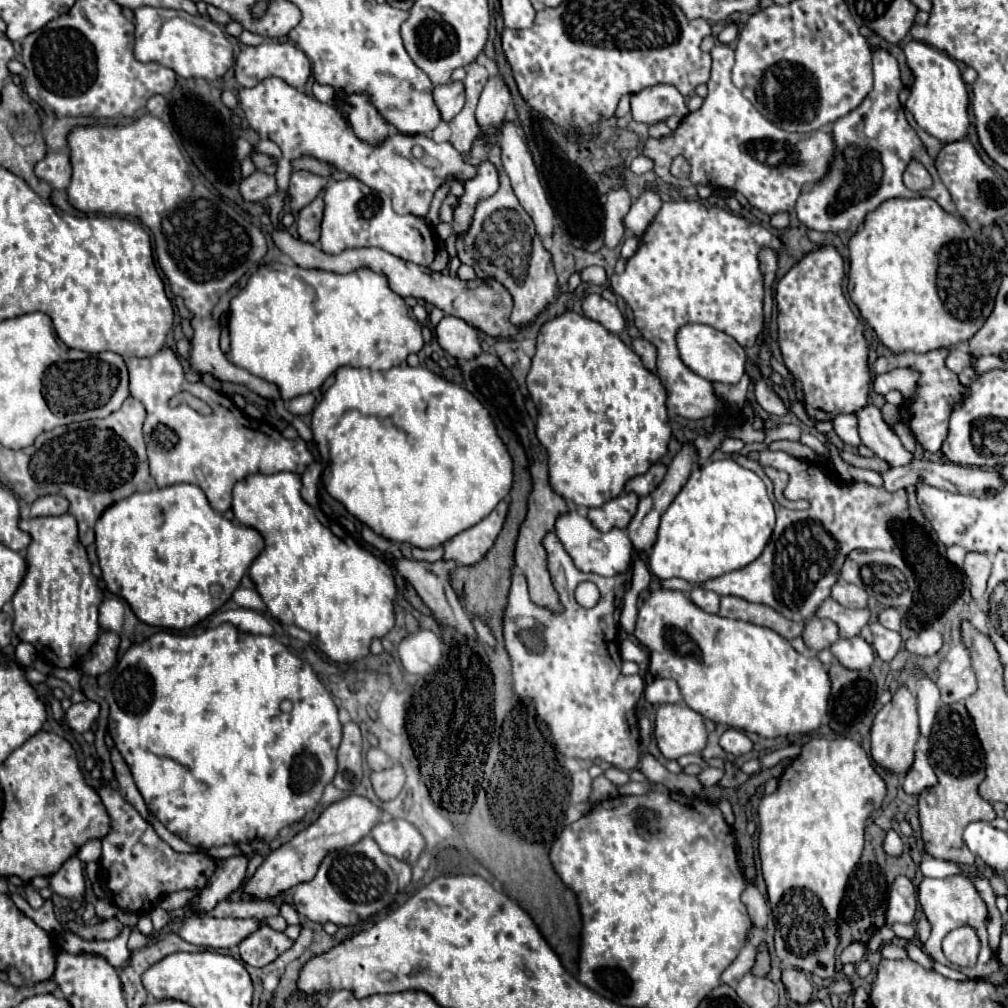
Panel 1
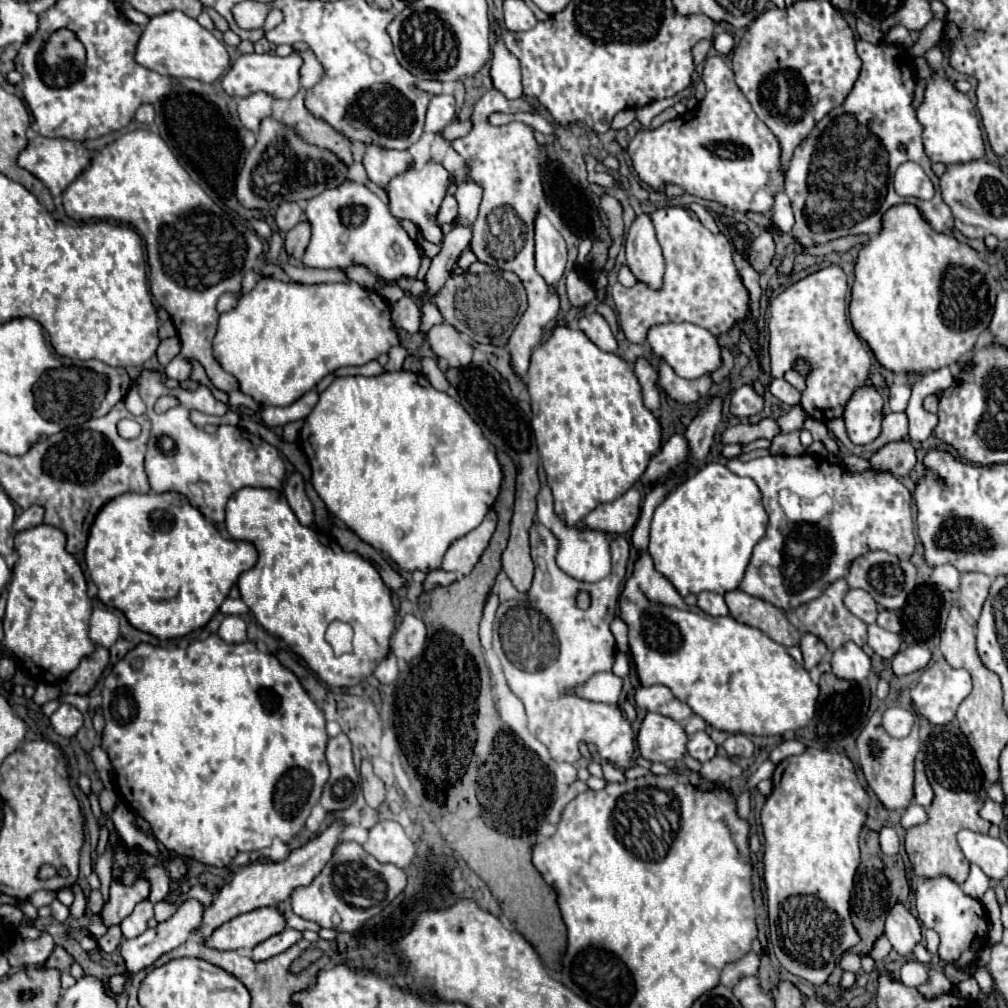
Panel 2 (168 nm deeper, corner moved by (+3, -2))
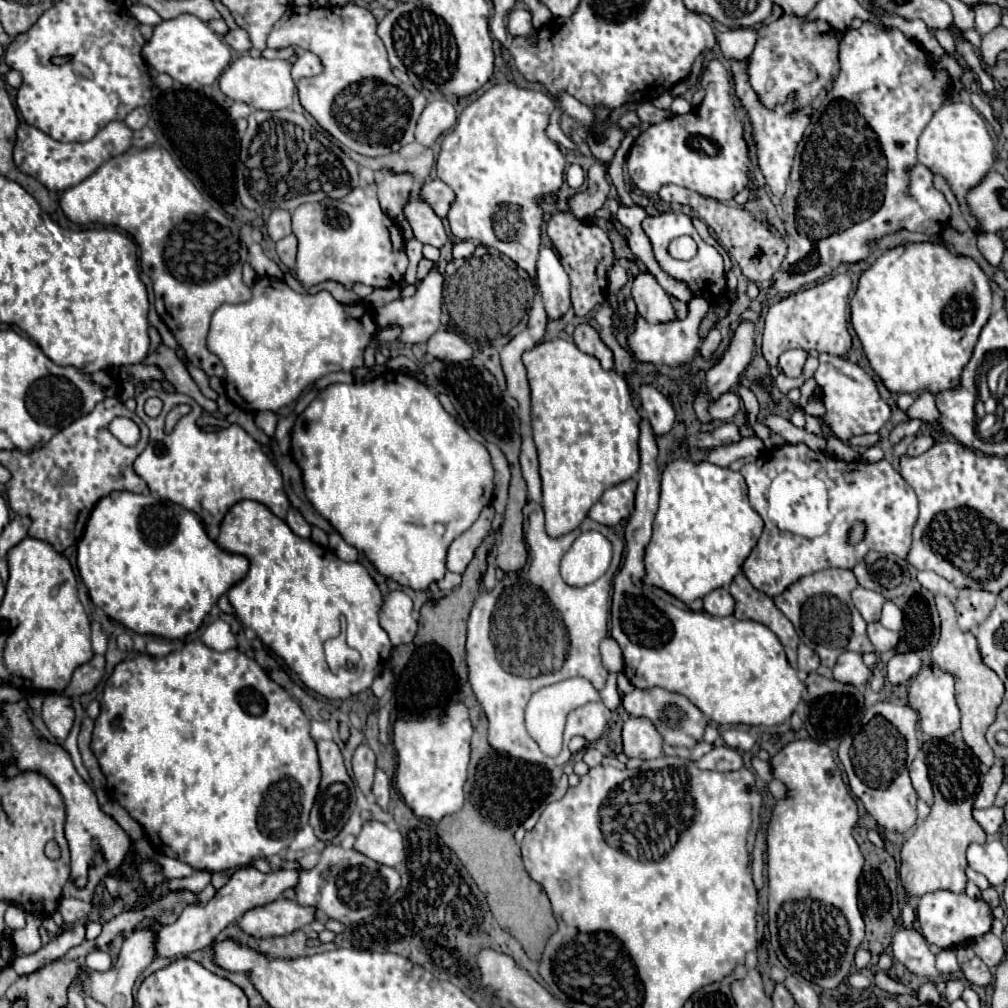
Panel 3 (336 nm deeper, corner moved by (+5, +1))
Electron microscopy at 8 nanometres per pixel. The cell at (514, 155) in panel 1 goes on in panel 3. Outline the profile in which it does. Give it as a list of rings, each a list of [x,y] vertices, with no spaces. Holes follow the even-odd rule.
[[[552,245],[540,247],[538,269],[538,289],[550,319],[562,317],[570,307],[570,281],[562,267],[562,261]]]

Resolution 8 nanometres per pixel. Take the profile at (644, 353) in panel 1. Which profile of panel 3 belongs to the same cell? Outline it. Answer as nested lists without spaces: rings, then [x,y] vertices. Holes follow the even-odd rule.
[[[642,383],[638,387],[638,401],[640,401],[640,407],[642,407],[644,415],[648,417],[656,435],[664,435],[672,429],[674,409],[656,387]]]

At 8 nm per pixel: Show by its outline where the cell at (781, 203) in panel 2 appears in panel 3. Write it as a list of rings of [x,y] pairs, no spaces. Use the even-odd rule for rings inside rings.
[[[732,61],[732,75],[734,75],[734,87],[736,87],[736,95],[740,97],[742,105],[748,109],[748,115],[752,119],[752,133],[756,137],[756,147],[758,147],[758,165],[766,177],[768,187],[772,189],[772,193],[776,197],[782,197],[786,191],[786,181],[790,175],[790,167],[792,167],[792,159],[796,153],[796,145],[802,139],[802,133],[808,125],[808,113],[810,109],[800,109],[798,113],[792,113],[792,101],[788,101],[784,107],[776,107],[774,111],[768,111],[760,105],[756,93],[752,91],[750,83],[748,83],[748,75],[746,75],[746,61]]]

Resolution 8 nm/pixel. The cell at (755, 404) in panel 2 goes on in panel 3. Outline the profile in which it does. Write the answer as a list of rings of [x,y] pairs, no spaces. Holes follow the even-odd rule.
[[[736,391],[724,393],[718,401],[710,403],[708,407],[708,413],[712,415],[712,419],[720,419],[720,421],[732,419],[738,411],[740,411],[740,397]]]

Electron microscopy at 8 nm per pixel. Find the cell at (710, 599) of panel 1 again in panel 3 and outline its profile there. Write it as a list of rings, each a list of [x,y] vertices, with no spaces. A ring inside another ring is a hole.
[[[722,587],[722,589],[716,589],[716,591],[708,593],[704,597],[704,611],[710,613],[710,615],[720,615],[720,617],[732,615],[732,611],[734,611],[734,599],[728,593],[728,589]]]

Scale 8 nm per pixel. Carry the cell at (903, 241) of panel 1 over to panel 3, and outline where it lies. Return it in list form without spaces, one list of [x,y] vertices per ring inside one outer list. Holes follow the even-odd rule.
[[[904,243],[884,251],[862,275],[858,289],[850,301],[850,321],[862,341],[864,353],[890,391],[944,391],[960,379],[962,367],[968,363],[972,349],[992,309],[992,289],[982,267],[966,257],[952,253],[942,243]]]

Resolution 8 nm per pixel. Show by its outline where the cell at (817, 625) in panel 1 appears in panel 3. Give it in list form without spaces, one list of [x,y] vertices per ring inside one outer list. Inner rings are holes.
[[[800,643],[798,645],[798,669],[800,671],[816,671],[820,665],[820,657],[816,655],[816,651],[812,651],[808,645]]]

